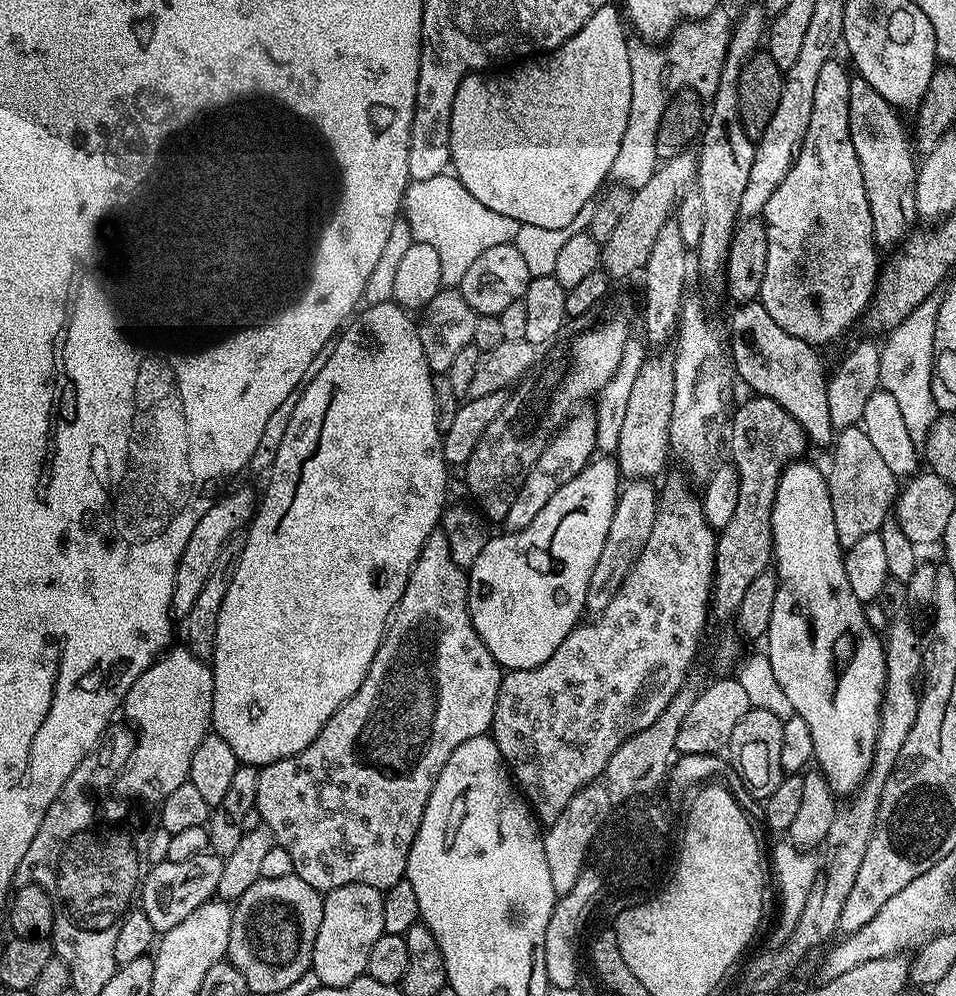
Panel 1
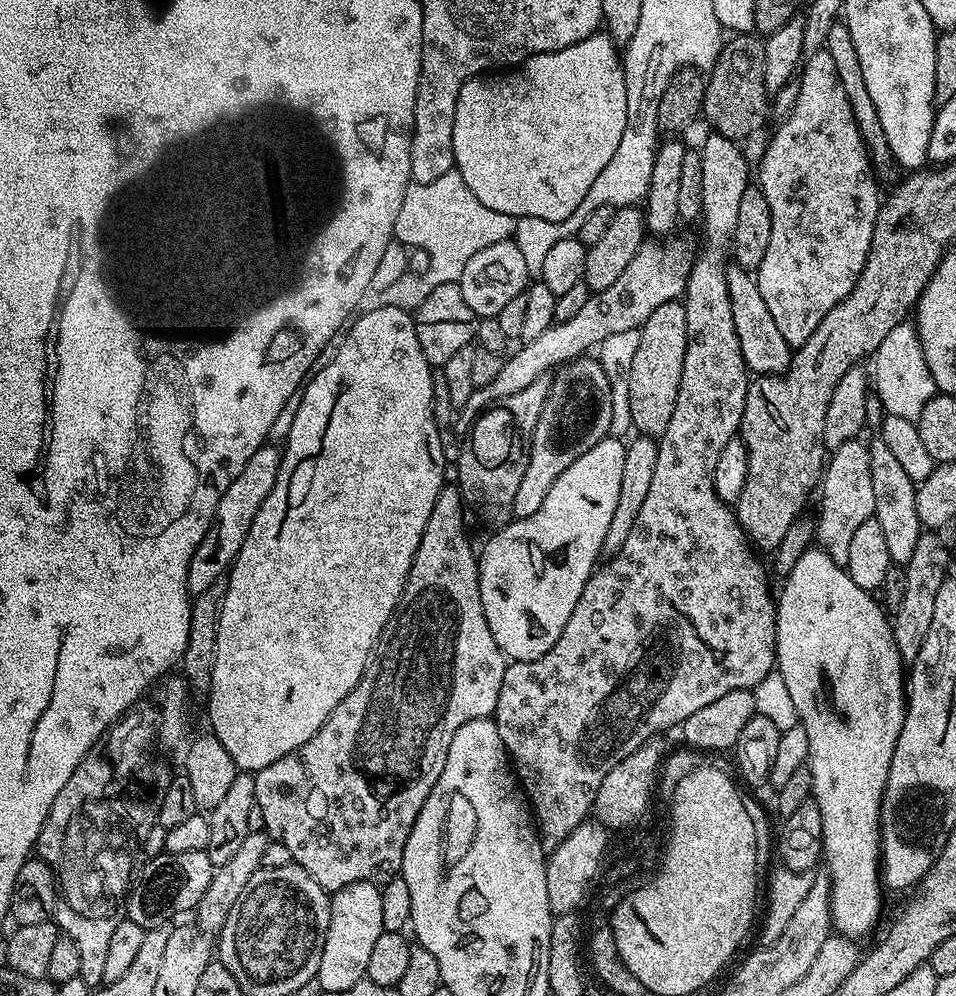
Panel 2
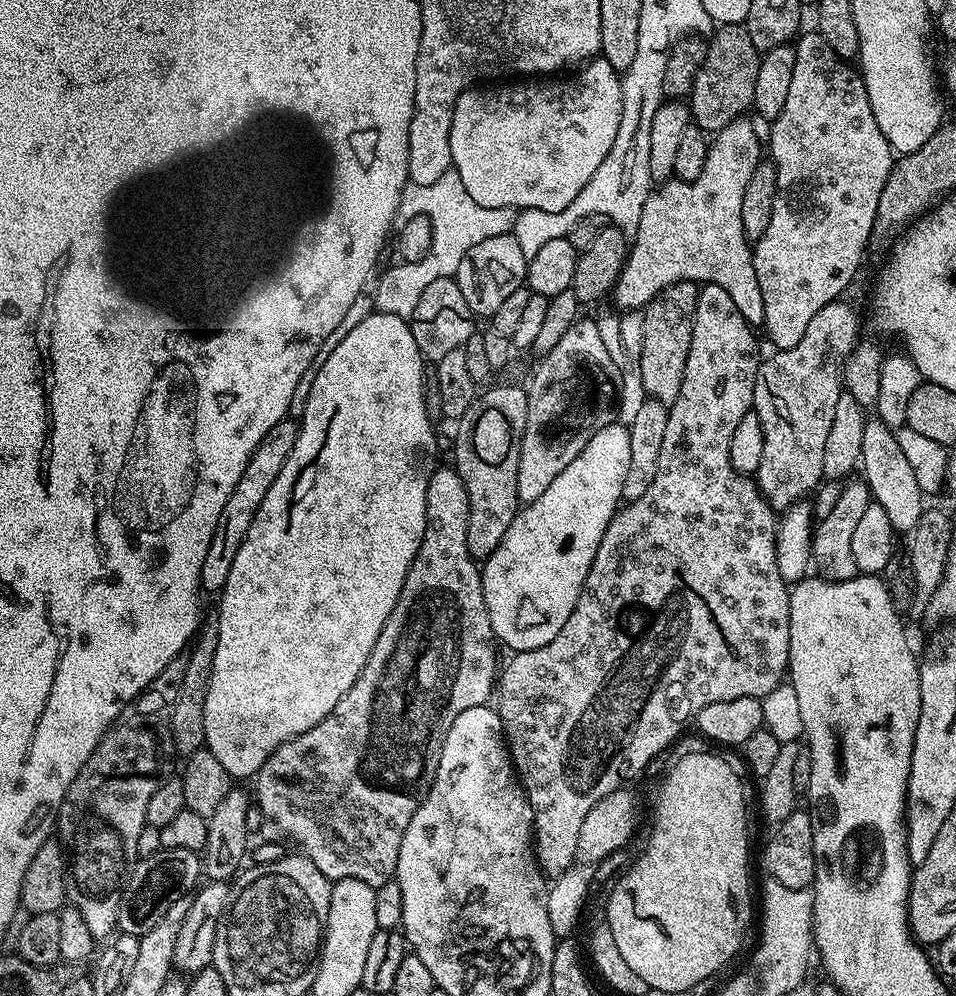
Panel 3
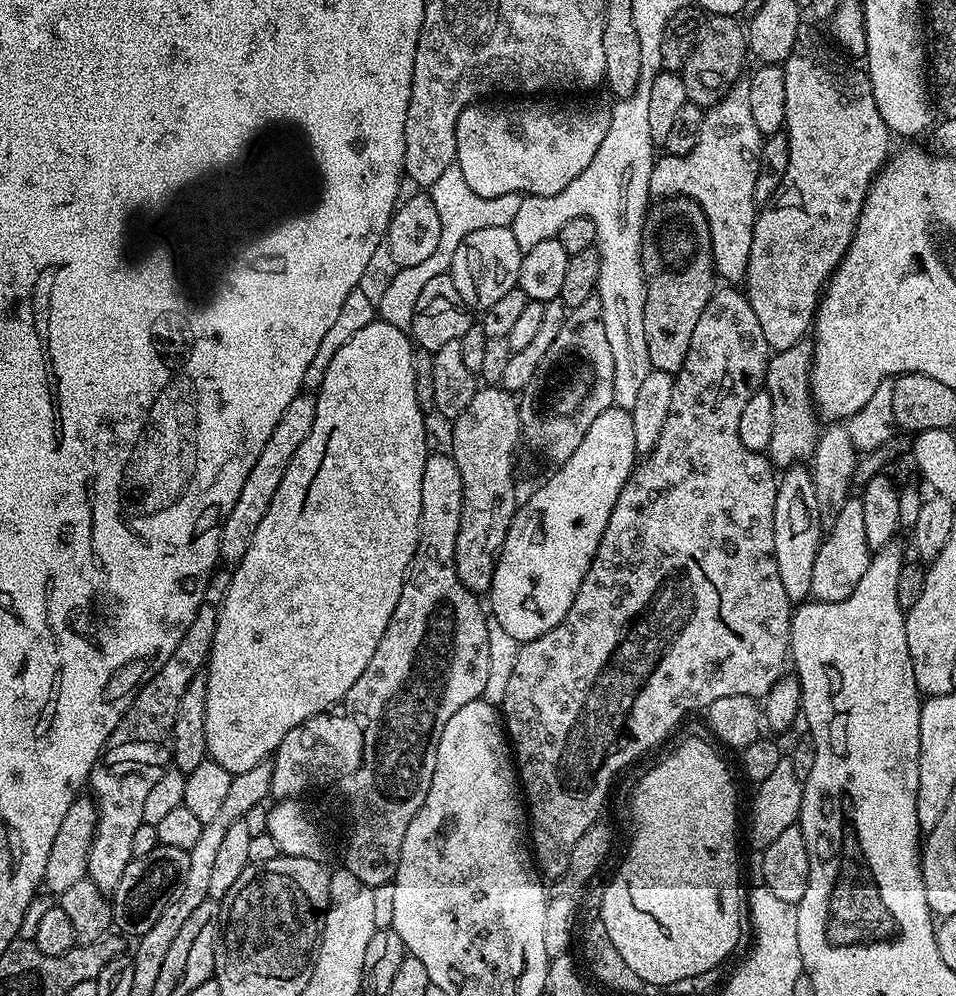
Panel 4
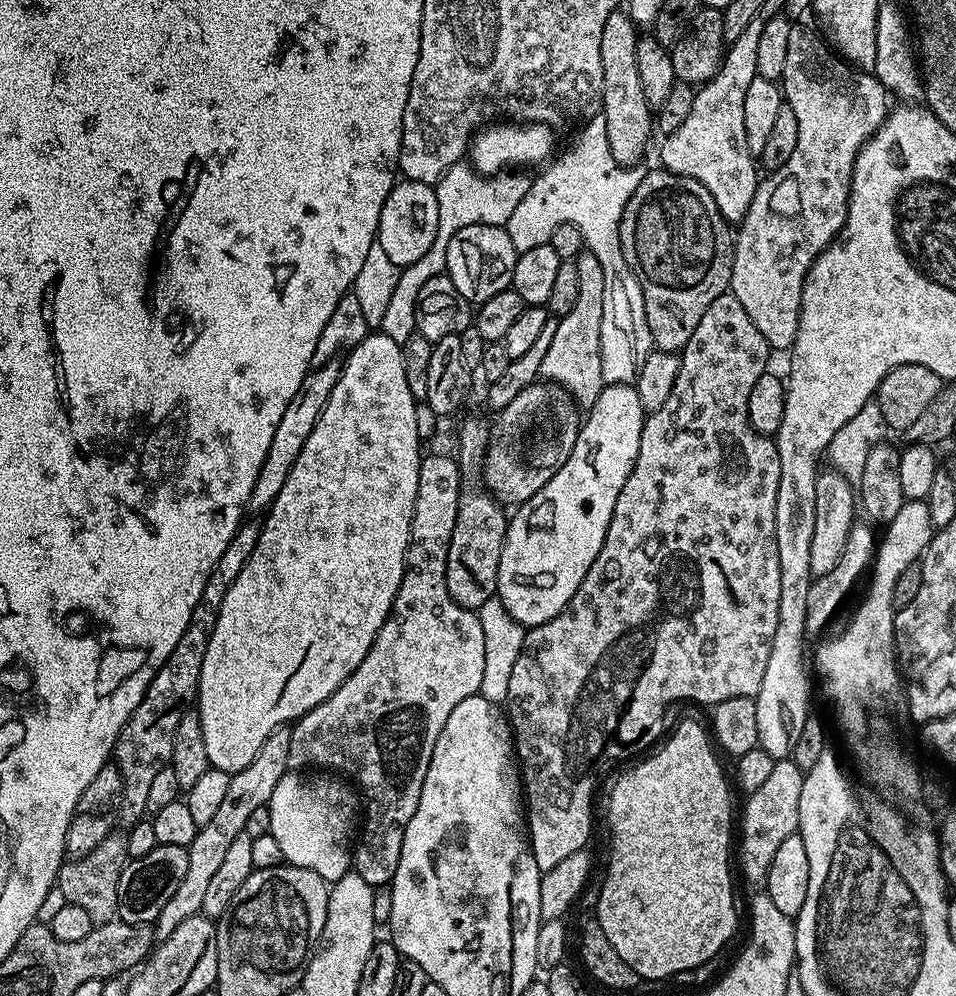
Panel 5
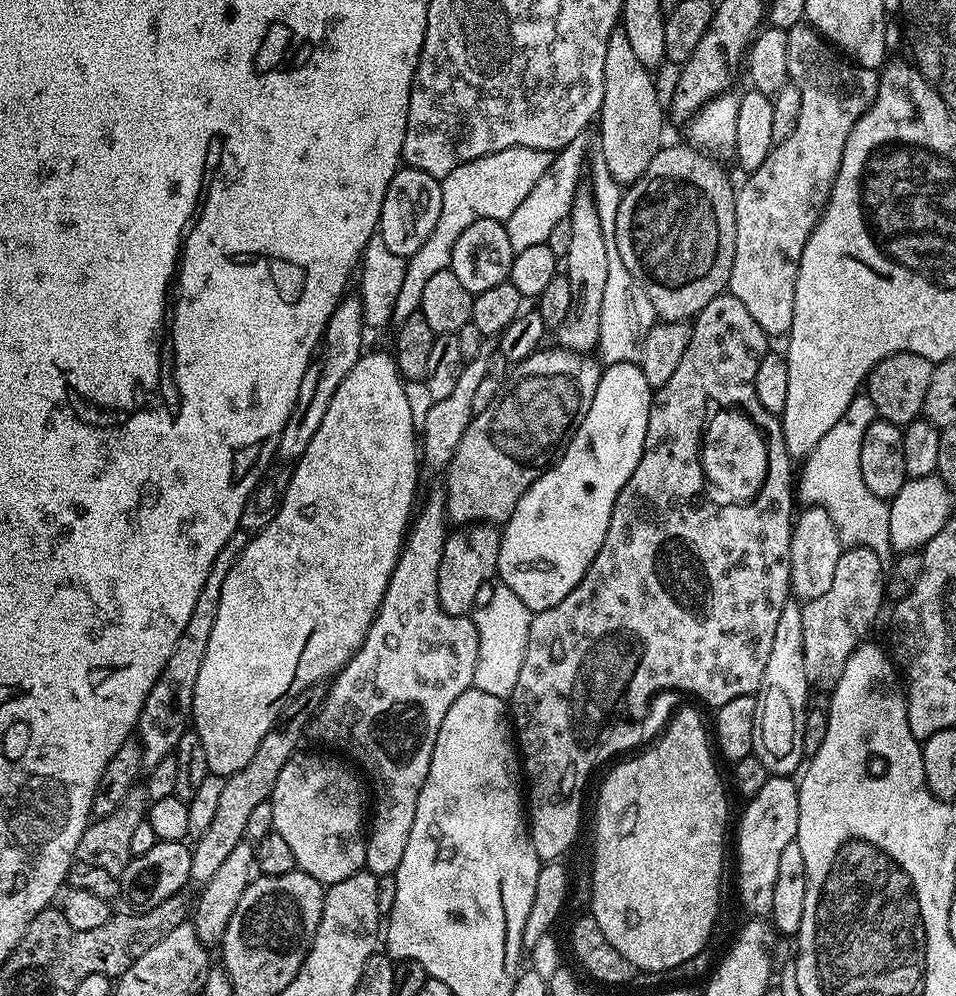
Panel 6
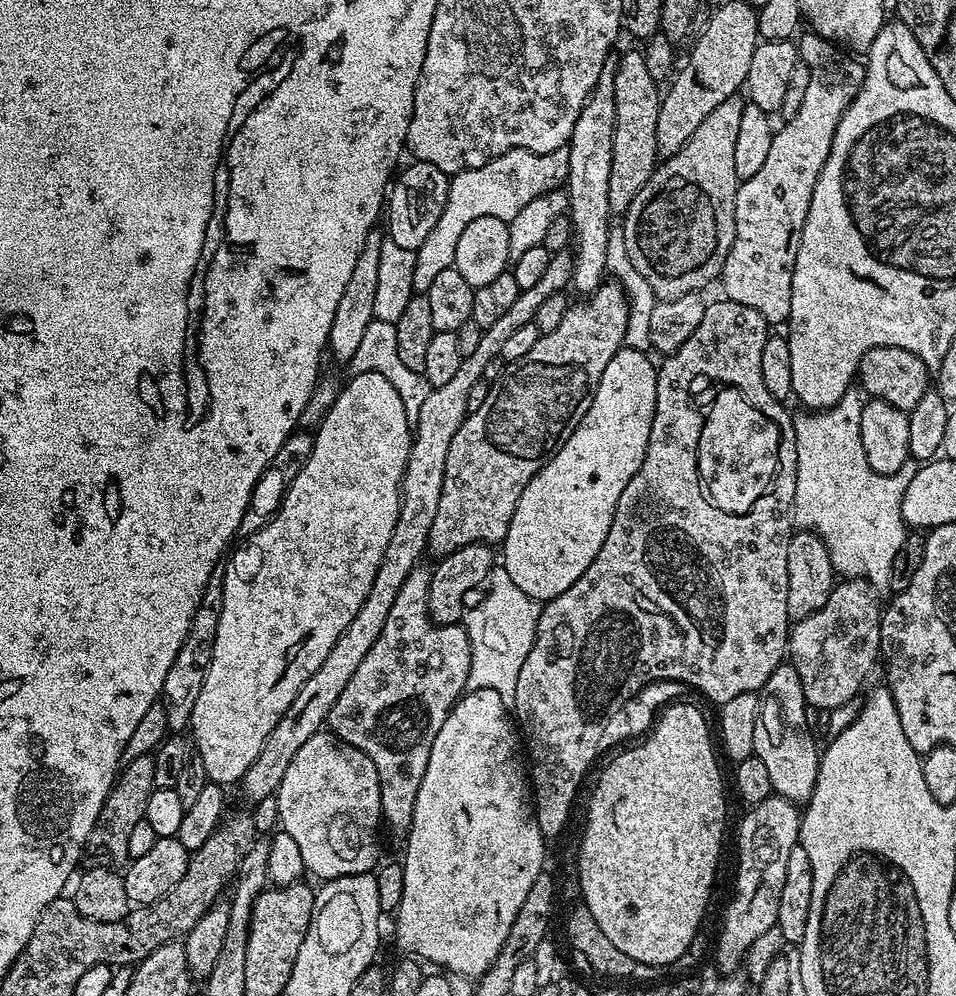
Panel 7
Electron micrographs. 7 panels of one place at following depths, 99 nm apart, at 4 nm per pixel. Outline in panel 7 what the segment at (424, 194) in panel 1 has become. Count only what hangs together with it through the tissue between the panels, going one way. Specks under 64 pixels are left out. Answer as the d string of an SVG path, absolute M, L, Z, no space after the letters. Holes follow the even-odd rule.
M567 146L558 150L550 150L550 154L538 154L530 150L522 150L515 148L506 154L502 154L498 158L494 158L490 162L486 162L486 166L478 166L471 168L465 172L458 173L457 176L449 179L449 194L446 198L445 209L442 210L442 216L434 225L427 235L426 240L422 242L420 248L415 250L416 261L414 262L414 280L413 290L416 294L427 294L430 285L434 283L434 278L441 270L453 267L456 263L456 247L458 246L458 238L462 234L462 230L470 222L474 222L474 218L482 218L489 216L490 218L502 218L510 221L514 218L514 214L518 214L518 210L523 210L529 202L534 202L534 198L538 198L547 192L555 192L568 179L568 171L570 170L570 150Z

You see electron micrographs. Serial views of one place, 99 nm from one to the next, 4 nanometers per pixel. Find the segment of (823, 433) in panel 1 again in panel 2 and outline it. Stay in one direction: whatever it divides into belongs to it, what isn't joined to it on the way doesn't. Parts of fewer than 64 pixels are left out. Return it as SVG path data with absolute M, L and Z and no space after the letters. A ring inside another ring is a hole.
M728 268L728 289L730 290L730 310L734 310L734 330L738 330L738 342L742 345L742 356L749 373L756 376L778 376L788 369L792 362L793 345L782 338L778 325L770 314L766 301L756 285L756 277L747 268Z

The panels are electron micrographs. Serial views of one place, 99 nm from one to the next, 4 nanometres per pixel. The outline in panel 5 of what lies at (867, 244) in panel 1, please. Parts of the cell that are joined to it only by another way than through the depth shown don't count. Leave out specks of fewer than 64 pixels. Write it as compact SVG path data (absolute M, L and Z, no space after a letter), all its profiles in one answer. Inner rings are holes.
M794 26L786 49L786 70L782 77L784 99L798 118L798 146L776 172L768 172L757 183L754 202L746 210L734 236L730 294L742 302L750 322L758 326L769 349L791 349L798 334L802 290L812 264L842 230L850 202L854 162L862 146L882 126L890 111L890 93L871 71L860 71L841 58L817 33Z

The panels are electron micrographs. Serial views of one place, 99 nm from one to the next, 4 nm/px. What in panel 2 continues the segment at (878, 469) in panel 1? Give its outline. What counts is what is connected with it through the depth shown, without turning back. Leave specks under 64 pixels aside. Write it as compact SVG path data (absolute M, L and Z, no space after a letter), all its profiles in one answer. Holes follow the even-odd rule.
M854 439L840 444L827 457L824 475L818 485L820 517L814 520L814 540L833 562L841 566L846 565L846 557L850 554L852 535L858 531L858 526L862 526L862 522L873 519L875 514L873 479L871 478L870 454L868 453L869 445L864 442L863 444L860 443L859 439Z

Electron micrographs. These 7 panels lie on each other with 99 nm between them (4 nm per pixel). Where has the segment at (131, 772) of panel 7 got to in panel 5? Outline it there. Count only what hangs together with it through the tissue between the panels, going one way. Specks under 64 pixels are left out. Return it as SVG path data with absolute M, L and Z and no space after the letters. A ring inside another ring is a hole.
M120 830L113 831L111 836L98 842L90 854L77 856L60 867L58 892L64 895L63 899L67 903L82 906L82 910L90 914L93 925L108 924L118 916L118 878L129 859L127 835Z

